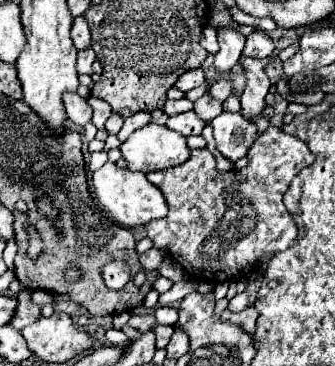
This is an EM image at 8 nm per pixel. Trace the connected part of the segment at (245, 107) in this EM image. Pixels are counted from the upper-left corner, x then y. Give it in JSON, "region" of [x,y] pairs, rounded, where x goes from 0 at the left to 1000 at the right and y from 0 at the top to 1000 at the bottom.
{"region":[[[722,153],[716,180],[722,180],[722,197],[734,208],[734,240],[716,262],[722,311],[734,311],[740,328],[746,328],[752,317],[776,311],[782,295],[794,290],[788,262],[800,257],[800,240],[806,240],[812,224],[794,208],[794,180],[800,175],[788,164],[758,164],[758,158]]]}

